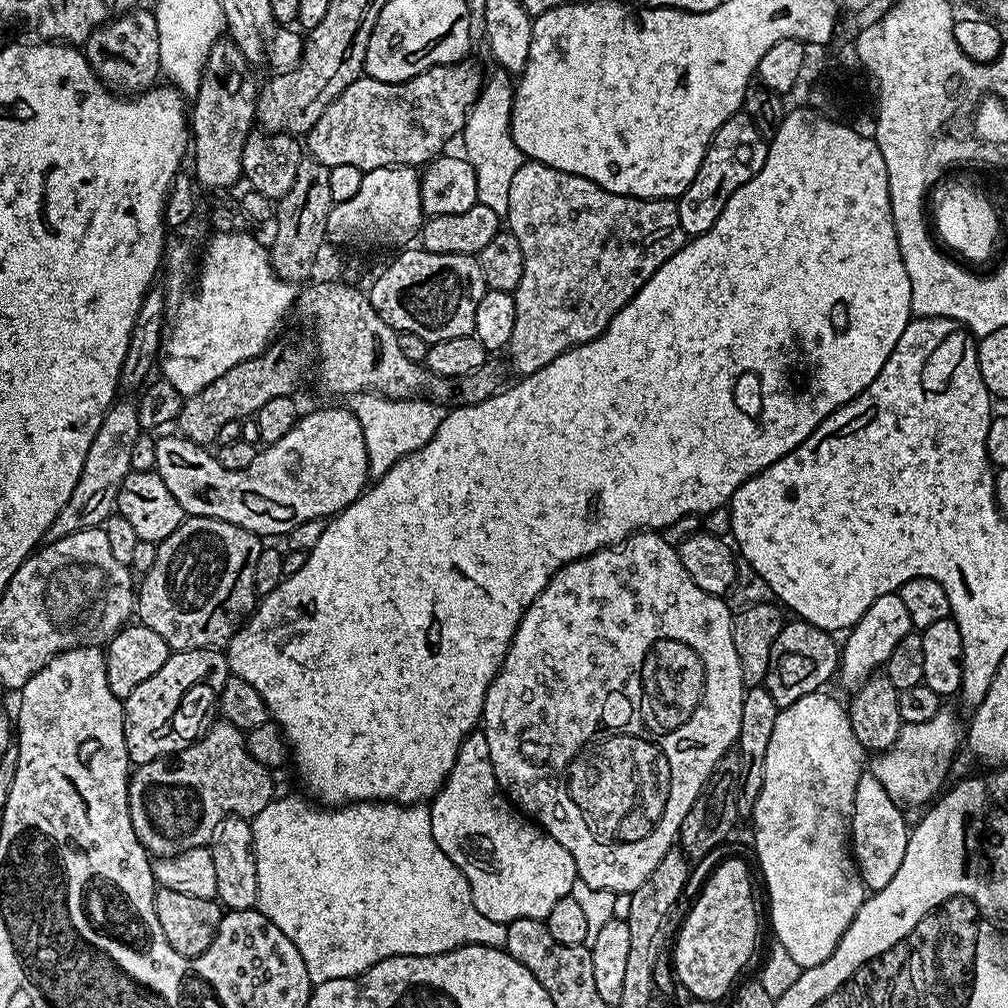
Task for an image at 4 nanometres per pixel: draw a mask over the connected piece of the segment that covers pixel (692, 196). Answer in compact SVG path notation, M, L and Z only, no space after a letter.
M743 110L734 113L714 134L706 154L702 158L702 166L698 166L698 174L694 174L694 182L676 200L678 222L682 222L685 237L695 238L708 232L714 222L722 214L728 199L754 174L762 170L766 162L769 141L762 134L758 134L758 126L750 122L750 118Z

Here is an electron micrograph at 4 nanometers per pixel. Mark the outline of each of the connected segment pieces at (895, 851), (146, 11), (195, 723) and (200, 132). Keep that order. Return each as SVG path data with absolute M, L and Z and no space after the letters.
M871 774L858 778L854 806L850 813L850 851L869 893L884 889L894 879L894 874L898 874L902 858L906 858L910 820L904 815L905 809L890 800L890 794L878 782L878 778Z
M141 6L130 12L121 12L115 18L95 28L82 45L84 56L94 74L116 94L139 94L161 79L158 58L158 22L151 7Z
M199 648L185 652L172 652L166 666L158 670L134 690L124 701L124 737L128 747L128 759L133 765L139 766L157 760L160 756L170 756L174 752L181 752L187 744L197 740L205 731L204 715L213 711L217 703L222 686L226 686L226 678L230 675L227 655L214 648Z
M229 38L217 40L210 50L208 61L202 74L202 82L198 94L194 97L190 108L190 152L196 155L195 181L201 189L232 188L242 180L242 150L246 146L246 138L254 130L256 124L256 93L258 80L252 77L253 65L248 64L242 51Z

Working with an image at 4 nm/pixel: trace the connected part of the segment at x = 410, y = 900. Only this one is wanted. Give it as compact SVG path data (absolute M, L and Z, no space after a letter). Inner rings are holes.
M297 794L288 795L281 800L273 799L257 816L251 817L250 823L252 825L252 853L258 870L256 908L263 916L270 918L270 922L274 922L274 926L278 926L278 930L282 930L282 934L286 934L286 938L294 942L294 946L298 946L298 954L302 954L302 962L306 962L306 974L310 974L312 985L330 982L334 978L360 976L366 970L370 970L370 966L395 956L442 954L467 944L504 948L508 925L486 918L486 914L482 914L482 910L474 906L474 898L470 894L470 886L462 870L458 870L458 866L454 866L454 862L446 858L438 842L434 842L427 803L357 802L343 806L317 806L311 799L308 800L303 800Z

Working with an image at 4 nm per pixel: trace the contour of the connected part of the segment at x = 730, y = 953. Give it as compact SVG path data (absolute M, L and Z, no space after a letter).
M724 860L708 876L700 897L692 904L680 937L676 940L676 976L678 984L689 991L690 996L711 1002L718 1002L732 988L740 971L748 964L756 948L756 900L752 897L752 876L740 860Z

